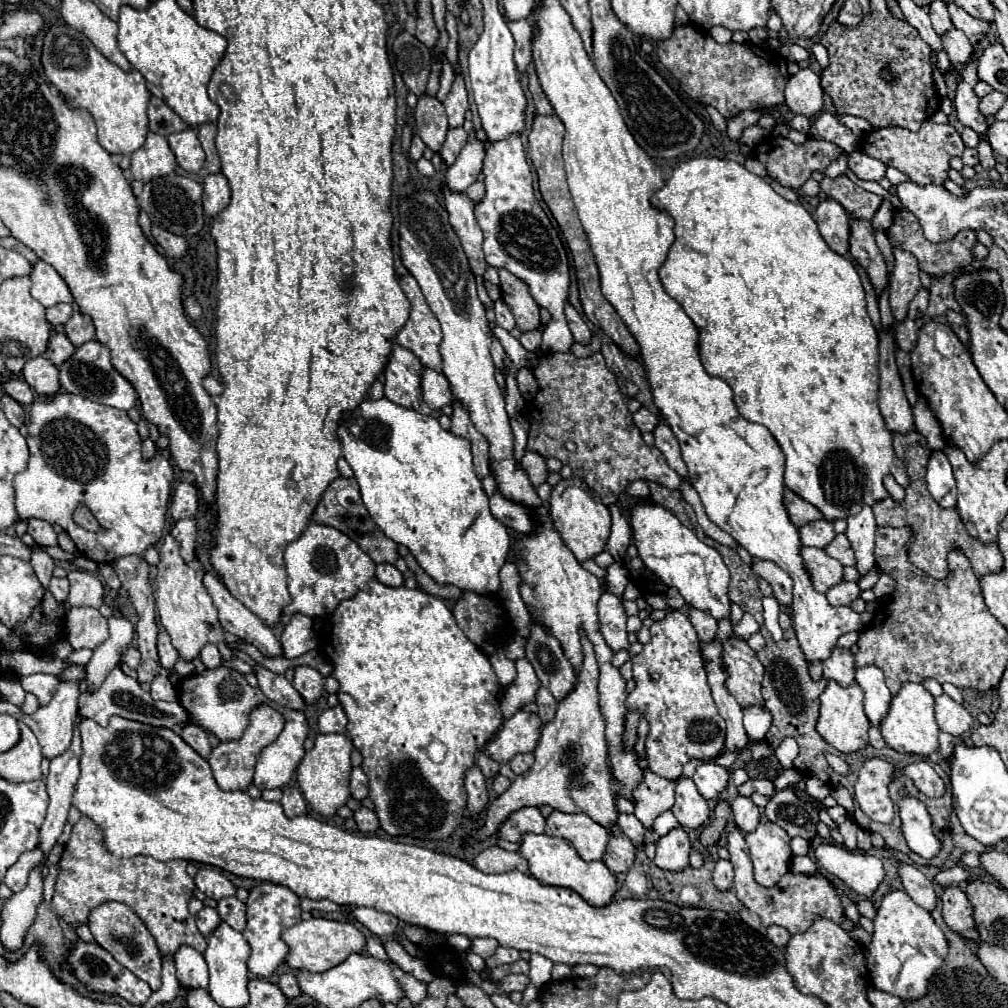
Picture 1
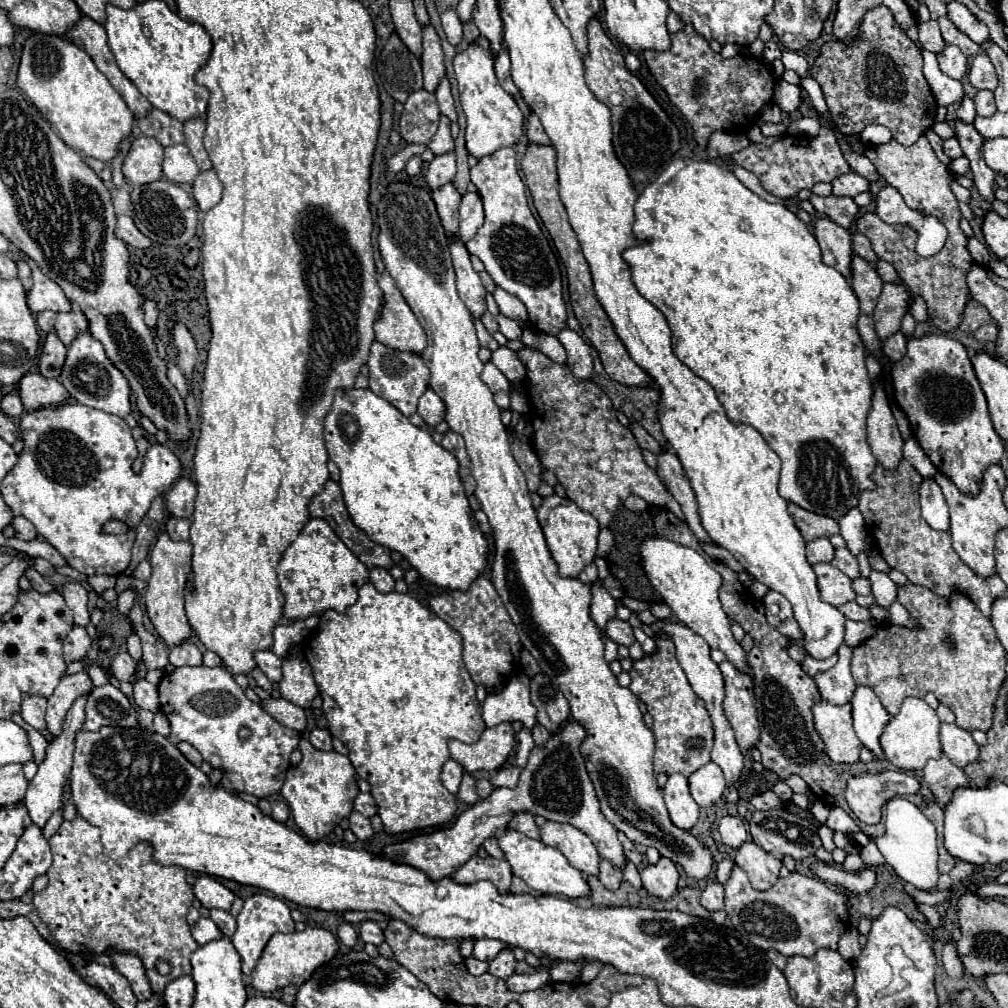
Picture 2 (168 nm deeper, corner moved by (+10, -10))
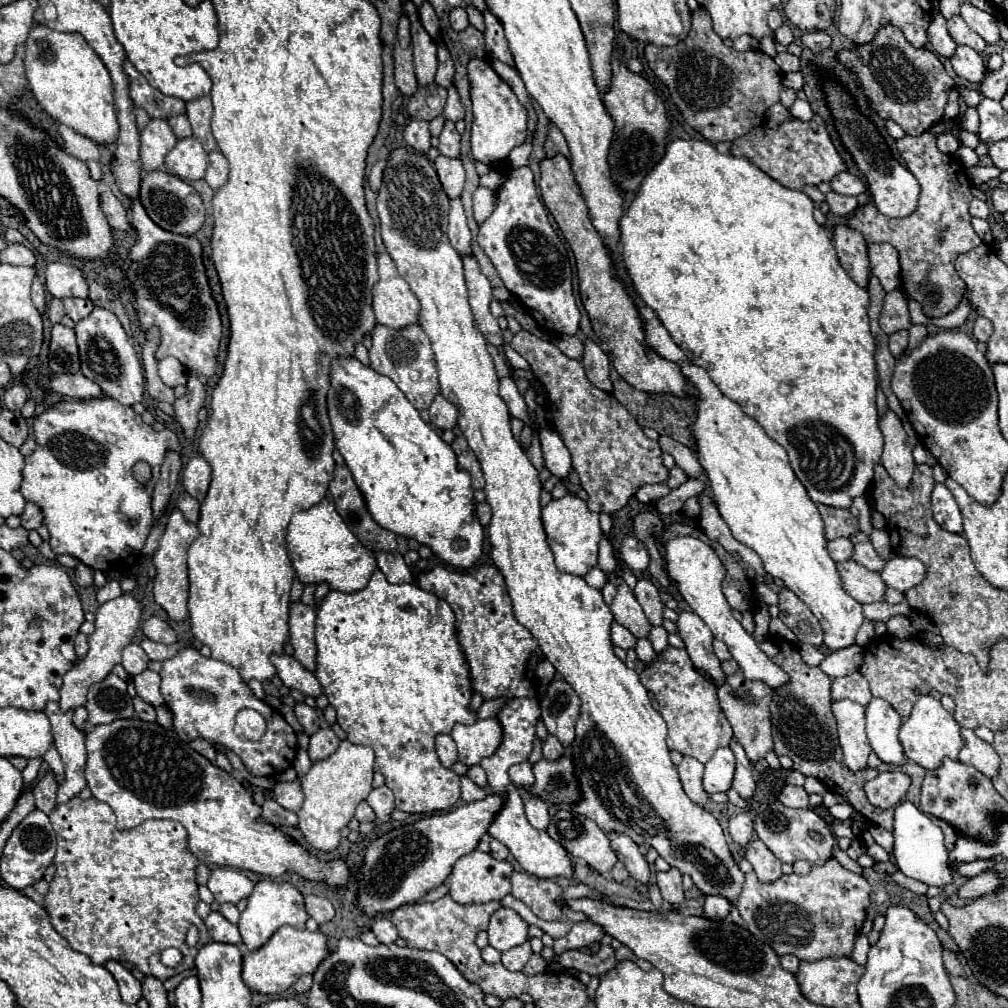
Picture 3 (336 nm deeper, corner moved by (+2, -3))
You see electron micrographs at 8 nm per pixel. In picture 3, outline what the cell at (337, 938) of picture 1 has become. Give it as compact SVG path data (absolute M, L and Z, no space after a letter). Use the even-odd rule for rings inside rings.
M291 925L279 927L273 937L257 951L243 957L243 981L247 987L259 991L259 993L281 993L287 991L301 975L313 973L319 963L327 957L327 935L321 931L307 931L307 929L295 929Z

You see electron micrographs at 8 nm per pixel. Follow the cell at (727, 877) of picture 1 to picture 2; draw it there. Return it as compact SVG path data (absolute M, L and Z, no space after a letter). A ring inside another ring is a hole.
M709 882L701 894L701 906L709 912L723 910L723 886L719 882Z

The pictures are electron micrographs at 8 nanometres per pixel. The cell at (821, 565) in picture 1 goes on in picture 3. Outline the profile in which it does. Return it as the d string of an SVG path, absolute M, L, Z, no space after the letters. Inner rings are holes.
M855 561L837 563L837 571L841 575L843 589L859 603L873 603L883 601L885 597L885 583L881 581L879 573L865 569Z

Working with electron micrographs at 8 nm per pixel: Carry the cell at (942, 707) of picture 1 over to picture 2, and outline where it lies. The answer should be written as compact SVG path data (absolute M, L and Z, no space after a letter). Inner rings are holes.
M955 724L941 726L941 746L949 760L959 768L965 768L967 764L979 760L979 746L971 738L971 734Z

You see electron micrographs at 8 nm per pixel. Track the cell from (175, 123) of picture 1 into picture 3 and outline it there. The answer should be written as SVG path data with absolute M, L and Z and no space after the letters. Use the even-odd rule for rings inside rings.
M175 115L175 117L169 117L167 123L169 123L169 127L173 129L173 133L175 133L177 139L191 137L191 125L189 125L187 115Z

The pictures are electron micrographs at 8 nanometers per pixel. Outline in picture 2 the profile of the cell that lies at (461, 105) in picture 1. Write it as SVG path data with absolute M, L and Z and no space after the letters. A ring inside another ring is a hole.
M441 116L439 130L437 130L435 136L431 138L429 148L431 148L431 152L433 152L435 156L447 154L447 152L453 150L453 138L451 138L451 132L449 132L449 118L447 118L447 116Z

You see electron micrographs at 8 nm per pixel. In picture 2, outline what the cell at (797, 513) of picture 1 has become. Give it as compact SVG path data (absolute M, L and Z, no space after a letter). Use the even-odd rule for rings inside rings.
M789 504L789 512L793 512L793 520L807 542L817 538L831 538L833 534L839 534L839 522L829 516L819 516L797 504Z

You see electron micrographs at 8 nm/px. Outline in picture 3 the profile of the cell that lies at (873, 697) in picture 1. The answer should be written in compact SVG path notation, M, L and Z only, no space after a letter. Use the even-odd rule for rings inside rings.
M873 697L865 709L867 737L883 763L905 763L903 747L897 739L901 727L901 715L883 699Z

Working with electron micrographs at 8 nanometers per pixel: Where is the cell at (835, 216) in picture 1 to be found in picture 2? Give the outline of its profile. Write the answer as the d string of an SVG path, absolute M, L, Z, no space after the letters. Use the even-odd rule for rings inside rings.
M821 218L815 222L815 238L823 252L823 262L835 270L839 270L845 278L851 278L851 232L833 224L829 218Z

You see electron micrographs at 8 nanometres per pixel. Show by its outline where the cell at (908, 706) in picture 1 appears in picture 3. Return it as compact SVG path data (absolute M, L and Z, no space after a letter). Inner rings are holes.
M923 695L913 703L913 711L907 719L903 719L901 729L899 729L899 741L903 745L903 753L907 759L915 761L923 769L937 769L941 765L943 757L957 759L957 753L963 745L963 739L959 735L959 723L949 715L943 707L941 701L933 699L931 695Z

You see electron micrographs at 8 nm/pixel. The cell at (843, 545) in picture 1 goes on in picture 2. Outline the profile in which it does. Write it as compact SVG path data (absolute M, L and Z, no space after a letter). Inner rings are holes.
M837 548L835 550L835 560L831 564L837 566L841 572L845 572L849 578L859 578L861 576L857 558L847 548Z

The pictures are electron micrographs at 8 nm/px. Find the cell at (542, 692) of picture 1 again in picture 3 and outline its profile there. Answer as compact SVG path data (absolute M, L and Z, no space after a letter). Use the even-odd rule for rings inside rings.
M547 735L547 739L543 741L543 757L555 761L555 759L559 759L559 757L563 755L563 751L565 751L565 749L563 749L563 745L557 741L557 737Z

